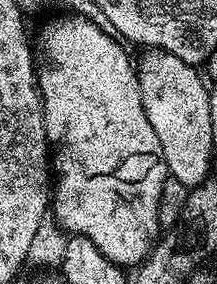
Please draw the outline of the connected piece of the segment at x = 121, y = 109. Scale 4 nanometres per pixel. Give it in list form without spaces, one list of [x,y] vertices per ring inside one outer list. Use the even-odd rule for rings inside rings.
[[[81,16],[70,17],[58,19],[40,34],[44,67],[39,67],[38,85],[40,102],[44,106],[50,166],[54,171],[50,210],[69,235],[86,236],[121,268],[136,268],[147,259],[158,238],[156,209],[164,179],[169,177],[168,169],[158,136],[154,136],[154,128],[150,128],[150,120],[146,120],[146,108],[142,108],[133,59],[128,59],[125,47],[98,24]]]

